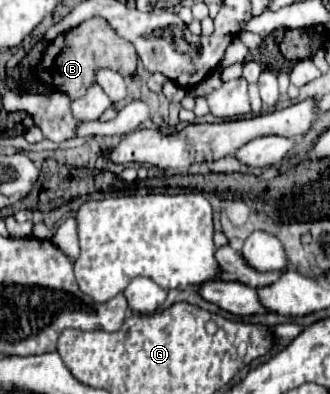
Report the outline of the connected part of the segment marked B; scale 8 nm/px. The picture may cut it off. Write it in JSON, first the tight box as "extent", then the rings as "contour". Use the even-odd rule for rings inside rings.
{"extent":[38,18,136,100],"contour":[[[90,18],[80,26],[76,26],[74,30],[68,30],[66,34],[60,34],[50,42],[38,66],[38,76],[46,84],[66,92],[72,100],[76,100],[86,92],[88,86],[94,84],[94,72],[98,68],[112,68],[124,76],[134,74],[136,52],[134,52],[134,46],[130,46],[130,42],[126,42],[124,38],[118,38],[118,34],[110,30],[110,24],[104,18]]]}

